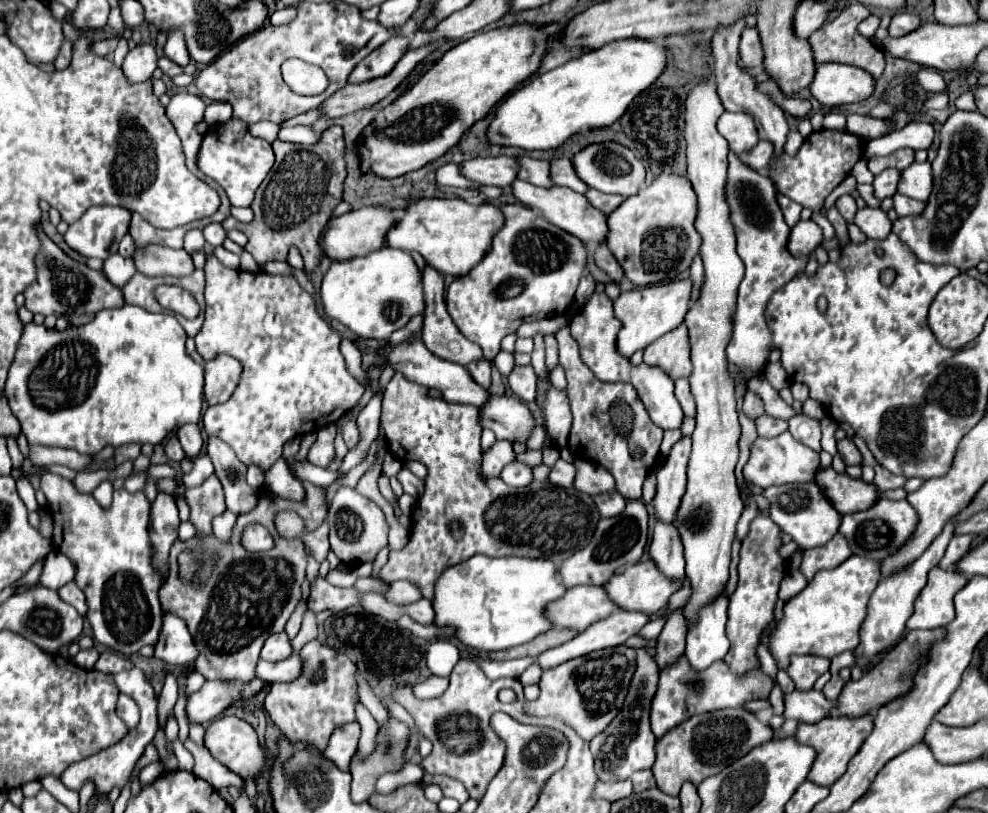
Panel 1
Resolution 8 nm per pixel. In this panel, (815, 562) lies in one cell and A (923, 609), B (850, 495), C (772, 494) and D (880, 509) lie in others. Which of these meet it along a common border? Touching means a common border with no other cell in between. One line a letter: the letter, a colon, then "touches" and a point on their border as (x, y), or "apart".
A: apart
B: apart
C: touches (820, 545)
D: touches (846, 542)

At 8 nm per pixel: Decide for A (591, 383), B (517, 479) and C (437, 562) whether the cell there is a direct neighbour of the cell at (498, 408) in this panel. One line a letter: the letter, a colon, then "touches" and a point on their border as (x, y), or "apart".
A: apart
B: apart
C: touches (478, 419)

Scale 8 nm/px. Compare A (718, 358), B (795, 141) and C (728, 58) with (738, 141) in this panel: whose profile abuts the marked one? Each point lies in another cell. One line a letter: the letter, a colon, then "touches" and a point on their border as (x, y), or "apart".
A: touches (720, 133)
B: apart
C: touches (750, 118)

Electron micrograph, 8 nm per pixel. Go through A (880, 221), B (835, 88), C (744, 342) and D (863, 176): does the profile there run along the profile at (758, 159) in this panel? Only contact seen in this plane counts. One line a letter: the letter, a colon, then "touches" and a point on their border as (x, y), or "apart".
A: apart
B: apart
C: touches (751, 167)
D: apart

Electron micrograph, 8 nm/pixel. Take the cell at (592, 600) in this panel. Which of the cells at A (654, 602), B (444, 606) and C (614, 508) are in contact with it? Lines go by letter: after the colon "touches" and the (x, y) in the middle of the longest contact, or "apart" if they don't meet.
A: touches (610, 597)
B: touches (548, 607)
C: apart

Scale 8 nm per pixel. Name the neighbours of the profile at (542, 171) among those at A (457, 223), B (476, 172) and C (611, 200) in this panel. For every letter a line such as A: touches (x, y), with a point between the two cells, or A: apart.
A: apart
B: touches (517, 167)
C: apart

